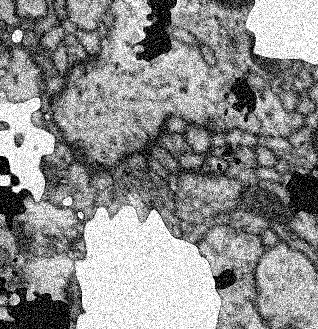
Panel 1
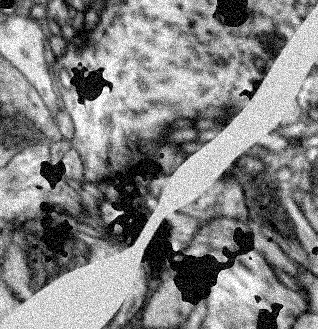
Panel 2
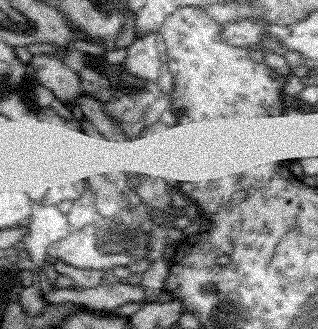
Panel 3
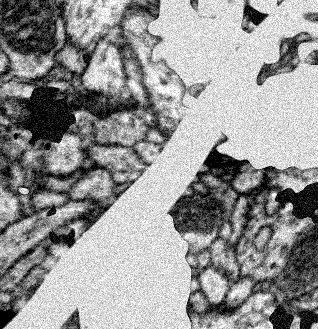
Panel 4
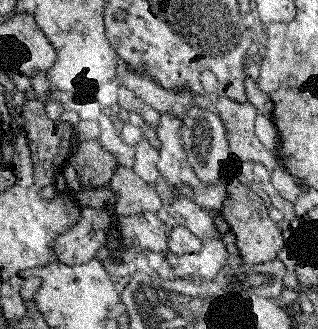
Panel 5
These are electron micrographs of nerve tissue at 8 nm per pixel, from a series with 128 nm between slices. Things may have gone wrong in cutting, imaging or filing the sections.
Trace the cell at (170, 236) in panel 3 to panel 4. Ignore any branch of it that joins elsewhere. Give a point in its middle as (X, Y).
(219, 257)

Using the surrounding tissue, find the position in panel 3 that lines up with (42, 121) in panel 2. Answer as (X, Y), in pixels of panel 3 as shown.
(257, 16)

